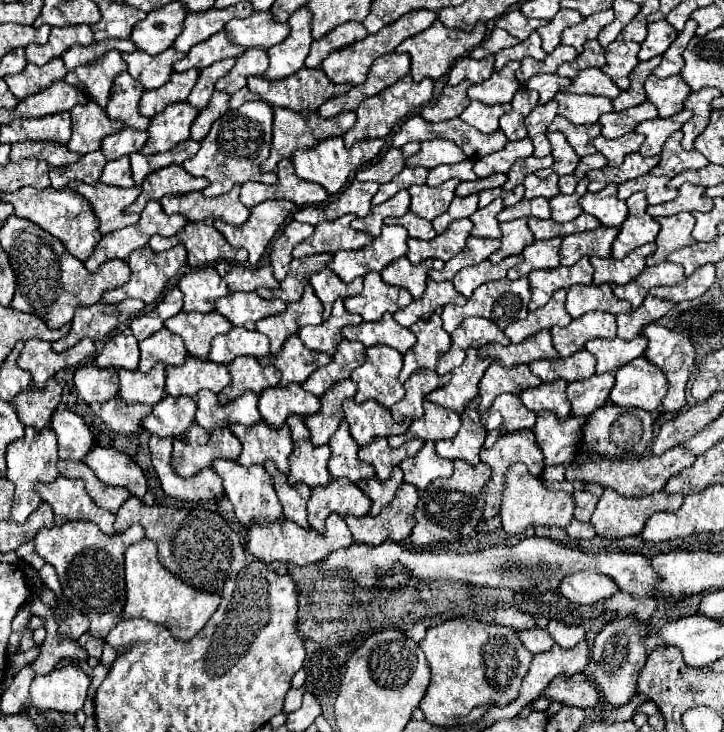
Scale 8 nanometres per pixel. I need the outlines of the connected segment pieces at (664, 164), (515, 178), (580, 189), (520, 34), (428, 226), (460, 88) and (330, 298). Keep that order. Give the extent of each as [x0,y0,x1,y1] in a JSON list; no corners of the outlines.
[[650,131,708,177],[502,155,552,191],[550,177,588,223],[496,9,546,41],[384,211,436,241],[420,79,472,121],[310,267,362,319]]

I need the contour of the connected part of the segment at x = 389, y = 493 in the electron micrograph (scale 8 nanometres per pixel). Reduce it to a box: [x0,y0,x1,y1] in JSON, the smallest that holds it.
[356,467,402,515]

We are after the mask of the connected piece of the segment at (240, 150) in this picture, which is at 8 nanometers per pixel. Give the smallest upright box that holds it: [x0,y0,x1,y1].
[182,101,276,197]

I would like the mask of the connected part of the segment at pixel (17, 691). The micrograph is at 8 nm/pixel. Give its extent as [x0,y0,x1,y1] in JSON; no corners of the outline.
[2,665,34,715]

